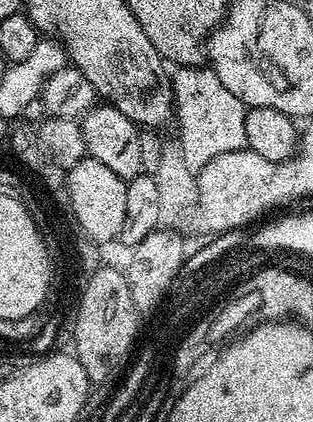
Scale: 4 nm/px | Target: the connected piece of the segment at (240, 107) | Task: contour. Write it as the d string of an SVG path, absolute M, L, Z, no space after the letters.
M208 66L177 67L171 75L173 84L173 98L175 100L175 124L179 137L189 137L189 145L193 143L191 137L203 139L221 139L221 137L237 137L237 141L248 139L245 124L246 106L241 102L223 81Z

